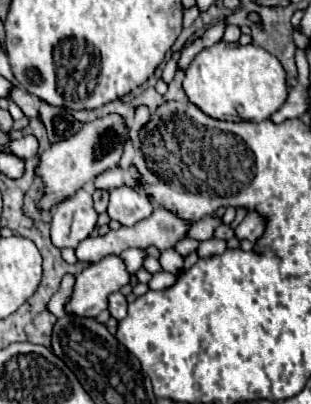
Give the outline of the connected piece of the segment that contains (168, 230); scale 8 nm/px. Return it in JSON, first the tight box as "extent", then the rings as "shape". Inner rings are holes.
{"extent":[76,207,192,263],"shape":[[[158,207],[158,209],[154,209],[154,213],[152,213],[148,219],[144,219],[144,221],[132,225],[132,227],[120,227],[118,231],[110,231],[110,233],[104,235],[104,237],[98,237],[98,235],[96,235],[96,237],[88,237],[86,241],[82,241],[82,243],[76,247],[76,257],[78,257],[78,261],[94,263],[94,261],[100,261],[100,259],[106,257],[106,255],[120,255],[120,253],[122,253],[124,249],[128,249],[128,247],[146,249],[146,247],[154,245],[154,247],[158,247],[160,251],[166,251],[166,249],[172,249],[180,239],[184,239],[184,237],[188,235],[188,229],[190,229],[190,227],[192,227],[190,221],[186,221],[186,219],[182,219],[182,217],[178,217],[178,215],[174,215],[172,211],[166,211],[166,209]]]}

